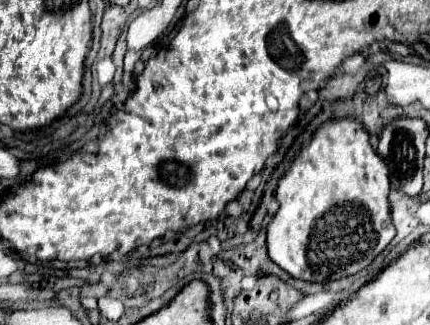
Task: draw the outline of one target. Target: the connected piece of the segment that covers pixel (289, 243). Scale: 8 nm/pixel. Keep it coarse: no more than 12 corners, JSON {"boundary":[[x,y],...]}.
{"boundary":[[356,118],[324,122],[278,182],[270,258],[364,270],[396,234],[388,166]]}

